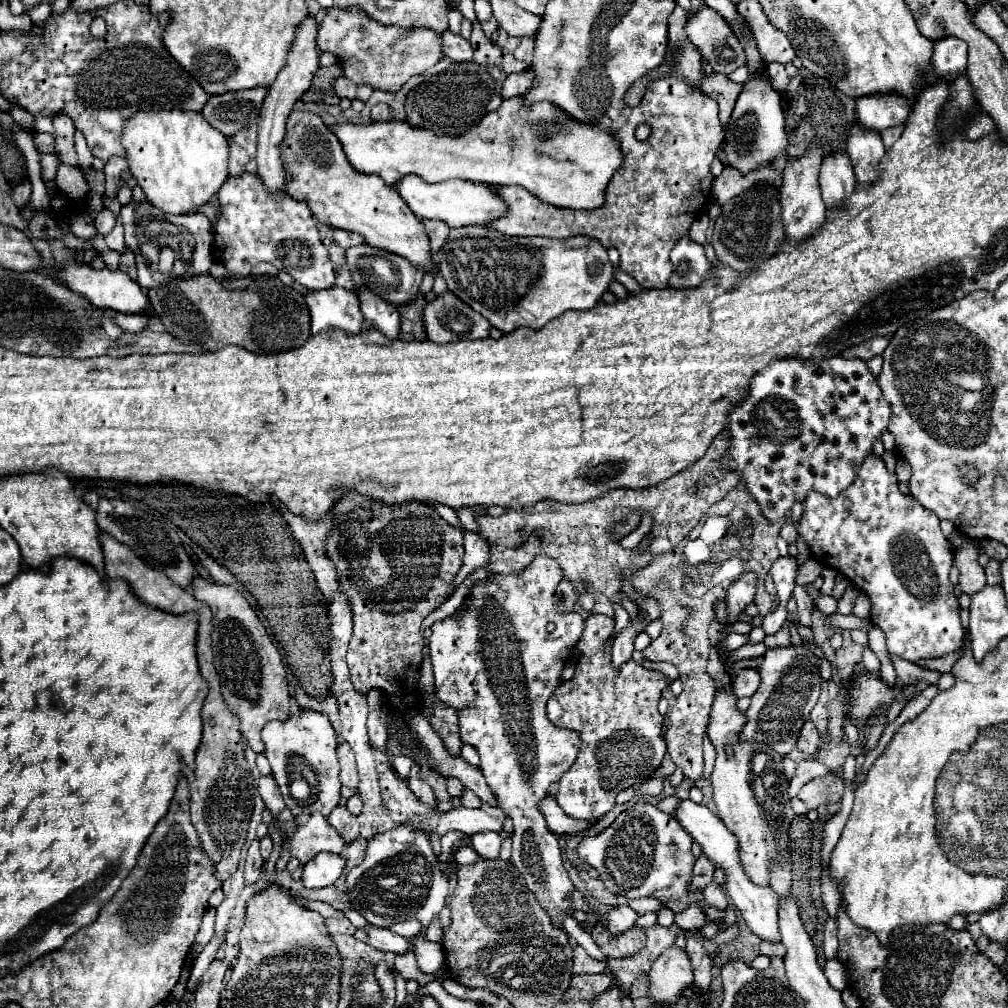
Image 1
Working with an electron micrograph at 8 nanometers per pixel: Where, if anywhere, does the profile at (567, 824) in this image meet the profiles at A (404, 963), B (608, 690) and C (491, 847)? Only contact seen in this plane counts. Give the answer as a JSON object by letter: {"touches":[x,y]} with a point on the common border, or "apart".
{"A":"apart","B":{"touches":[566,813]},"C":"apart"}

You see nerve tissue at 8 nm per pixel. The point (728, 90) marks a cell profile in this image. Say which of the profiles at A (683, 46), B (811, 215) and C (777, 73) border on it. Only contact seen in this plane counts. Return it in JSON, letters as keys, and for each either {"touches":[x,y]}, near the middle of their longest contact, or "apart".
{"A":{"touches":[699,80]},"B":"apart","C":"apart"}

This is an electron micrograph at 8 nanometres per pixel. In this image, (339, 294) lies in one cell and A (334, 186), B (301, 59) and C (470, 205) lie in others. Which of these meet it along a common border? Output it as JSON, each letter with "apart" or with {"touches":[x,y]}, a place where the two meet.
{"A":"apart","B":"apart","C":"apart"}

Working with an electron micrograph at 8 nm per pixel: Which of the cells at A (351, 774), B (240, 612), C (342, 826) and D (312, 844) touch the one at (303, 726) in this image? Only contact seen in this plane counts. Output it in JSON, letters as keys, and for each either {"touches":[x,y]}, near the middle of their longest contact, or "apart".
{"A":{"touches":[339,764]},"B":{"touches":[264,726]},"C":{"touches":[331,811]},"D":{"touches":[320,813]}}

